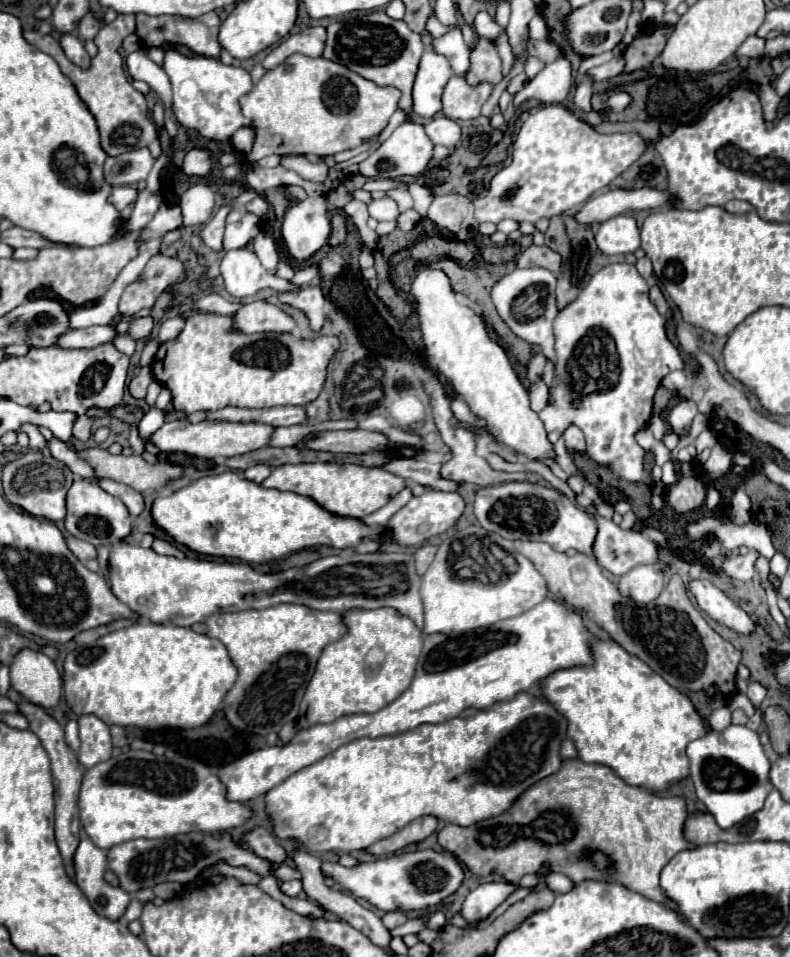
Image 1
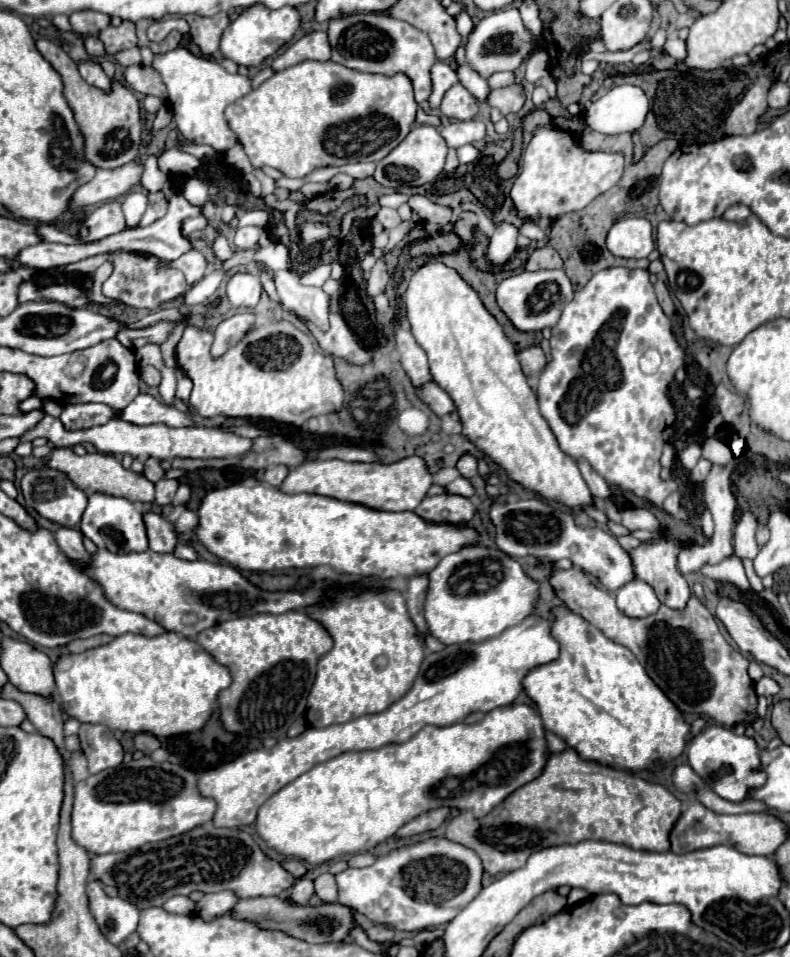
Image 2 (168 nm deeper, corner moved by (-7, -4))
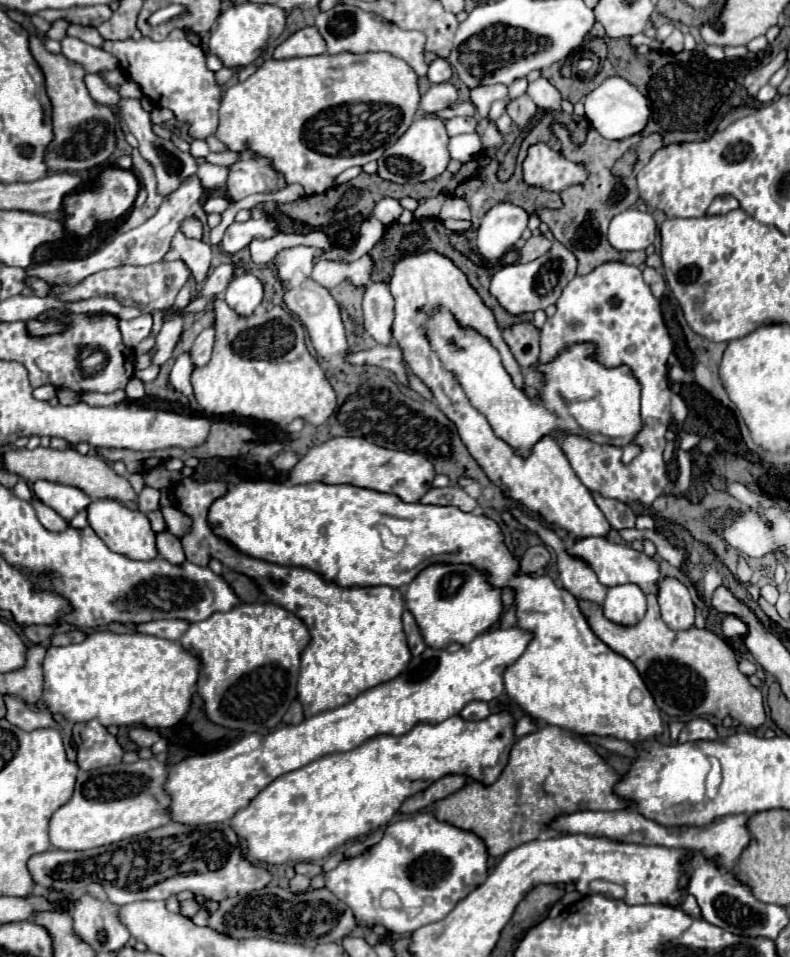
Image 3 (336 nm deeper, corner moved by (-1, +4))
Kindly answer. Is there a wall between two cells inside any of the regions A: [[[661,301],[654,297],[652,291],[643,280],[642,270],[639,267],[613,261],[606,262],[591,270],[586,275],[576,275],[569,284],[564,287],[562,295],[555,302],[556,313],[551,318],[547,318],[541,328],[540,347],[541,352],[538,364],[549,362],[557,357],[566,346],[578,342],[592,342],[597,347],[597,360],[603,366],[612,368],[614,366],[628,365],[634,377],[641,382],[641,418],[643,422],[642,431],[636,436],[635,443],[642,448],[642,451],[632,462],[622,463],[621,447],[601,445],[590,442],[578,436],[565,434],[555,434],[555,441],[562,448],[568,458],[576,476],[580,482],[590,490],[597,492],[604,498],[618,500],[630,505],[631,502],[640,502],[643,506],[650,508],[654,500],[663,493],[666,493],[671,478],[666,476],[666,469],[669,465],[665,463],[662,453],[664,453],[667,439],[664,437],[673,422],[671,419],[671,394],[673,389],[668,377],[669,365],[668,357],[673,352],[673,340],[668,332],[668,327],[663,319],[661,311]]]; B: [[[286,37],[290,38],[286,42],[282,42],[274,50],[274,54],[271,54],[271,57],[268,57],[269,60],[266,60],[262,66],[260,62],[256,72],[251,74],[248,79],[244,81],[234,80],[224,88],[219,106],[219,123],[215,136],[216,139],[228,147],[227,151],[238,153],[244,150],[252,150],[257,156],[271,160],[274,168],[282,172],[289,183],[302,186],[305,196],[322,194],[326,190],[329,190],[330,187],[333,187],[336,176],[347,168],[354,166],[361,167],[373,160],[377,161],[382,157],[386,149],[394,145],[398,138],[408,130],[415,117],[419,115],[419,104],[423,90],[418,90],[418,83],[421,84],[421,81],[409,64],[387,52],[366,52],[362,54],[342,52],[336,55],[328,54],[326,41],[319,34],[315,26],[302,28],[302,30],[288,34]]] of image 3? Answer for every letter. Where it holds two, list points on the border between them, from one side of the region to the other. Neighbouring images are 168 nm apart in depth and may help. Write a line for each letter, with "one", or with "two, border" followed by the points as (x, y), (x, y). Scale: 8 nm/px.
A: one
B: two, border (326, 53), (279, 59), (270, 57)

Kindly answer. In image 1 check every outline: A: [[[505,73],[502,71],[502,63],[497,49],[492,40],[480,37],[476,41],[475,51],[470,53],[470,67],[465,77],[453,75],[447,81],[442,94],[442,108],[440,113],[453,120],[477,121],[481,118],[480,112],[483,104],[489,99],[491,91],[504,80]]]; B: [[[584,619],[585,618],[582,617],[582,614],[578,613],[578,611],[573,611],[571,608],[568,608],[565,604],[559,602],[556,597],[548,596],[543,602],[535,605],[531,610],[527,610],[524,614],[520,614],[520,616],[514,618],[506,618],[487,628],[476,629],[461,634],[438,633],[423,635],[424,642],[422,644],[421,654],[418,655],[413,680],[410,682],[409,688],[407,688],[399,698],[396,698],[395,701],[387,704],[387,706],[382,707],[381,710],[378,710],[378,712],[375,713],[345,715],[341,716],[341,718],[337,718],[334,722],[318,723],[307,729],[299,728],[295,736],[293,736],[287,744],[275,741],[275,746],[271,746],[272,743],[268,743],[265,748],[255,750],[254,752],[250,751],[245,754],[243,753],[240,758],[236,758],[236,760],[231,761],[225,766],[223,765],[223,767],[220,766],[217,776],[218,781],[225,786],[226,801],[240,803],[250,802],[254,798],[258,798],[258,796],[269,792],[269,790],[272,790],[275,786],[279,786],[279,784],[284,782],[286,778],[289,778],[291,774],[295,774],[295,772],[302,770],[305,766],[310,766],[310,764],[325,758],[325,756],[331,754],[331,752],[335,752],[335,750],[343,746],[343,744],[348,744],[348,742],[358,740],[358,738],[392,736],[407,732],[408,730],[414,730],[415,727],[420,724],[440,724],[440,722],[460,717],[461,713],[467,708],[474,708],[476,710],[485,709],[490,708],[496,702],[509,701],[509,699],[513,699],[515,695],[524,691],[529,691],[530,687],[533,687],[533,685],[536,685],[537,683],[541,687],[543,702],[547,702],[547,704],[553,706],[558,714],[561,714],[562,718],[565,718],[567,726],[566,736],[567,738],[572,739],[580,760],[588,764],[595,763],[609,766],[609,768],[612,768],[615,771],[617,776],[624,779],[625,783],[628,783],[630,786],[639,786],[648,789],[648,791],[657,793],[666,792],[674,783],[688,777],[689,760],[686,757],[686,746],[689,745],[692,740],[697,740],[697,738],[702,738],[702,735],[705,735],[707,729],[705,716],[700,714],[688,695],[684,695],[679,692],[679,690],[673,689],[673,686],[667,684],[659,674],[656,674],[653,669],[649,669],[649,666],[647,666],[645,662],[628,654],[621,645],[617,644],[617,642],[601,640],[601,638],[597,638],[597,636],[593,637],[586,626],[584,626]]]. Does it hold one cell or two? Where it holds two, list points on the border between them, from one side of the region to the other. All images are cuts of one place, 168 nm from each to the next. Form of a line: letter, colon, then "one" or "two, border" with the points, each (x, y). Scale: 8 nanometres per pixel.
A: two, border (464, 77), (473, 86), (486, 82), (493, 87)
B: two, border (592, 636), (590, 641), (591, 662), (562, 667), (547, 674), (537, 682)

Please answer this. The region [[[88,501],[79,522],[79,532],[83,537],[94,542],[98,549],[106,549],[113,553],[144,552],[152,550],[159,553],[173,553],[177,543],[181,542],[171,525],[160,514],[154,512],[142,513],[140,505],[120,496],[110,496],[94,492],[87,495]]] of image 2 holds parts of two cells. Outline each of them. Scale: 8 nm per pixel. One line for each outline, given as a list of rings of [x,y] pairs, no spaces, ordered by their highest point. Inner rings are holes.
[[[94,492],[87,495],[88,501],[79,522],[79,532],[94,542],[98,549],[113,553],[144,552],[149,550],[147,533],[140,505],[120,496]]]
[[[144,512],[143,522],[145,524],[149,549],[159,553],[173,553],[177,543],[181,542],[171,525],[160,514]]]

